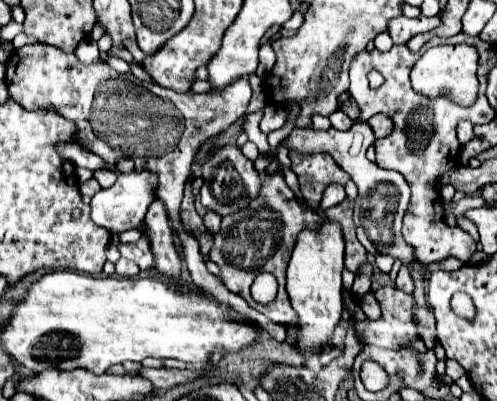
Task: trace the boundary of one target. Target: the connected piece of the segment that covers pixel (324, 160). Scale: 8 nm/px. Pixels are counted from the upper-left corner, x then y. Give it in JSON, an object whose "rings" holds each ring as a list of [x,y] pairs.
{"rings":[[[291,150],[289,158],[291,170],[299,176],[303,198],[311,210],[319,208],[321,196],[329,184],[347,184],[347,180],[351,180],[351,176],[343,168],[339,168],[331,154],[301,154]]]}

